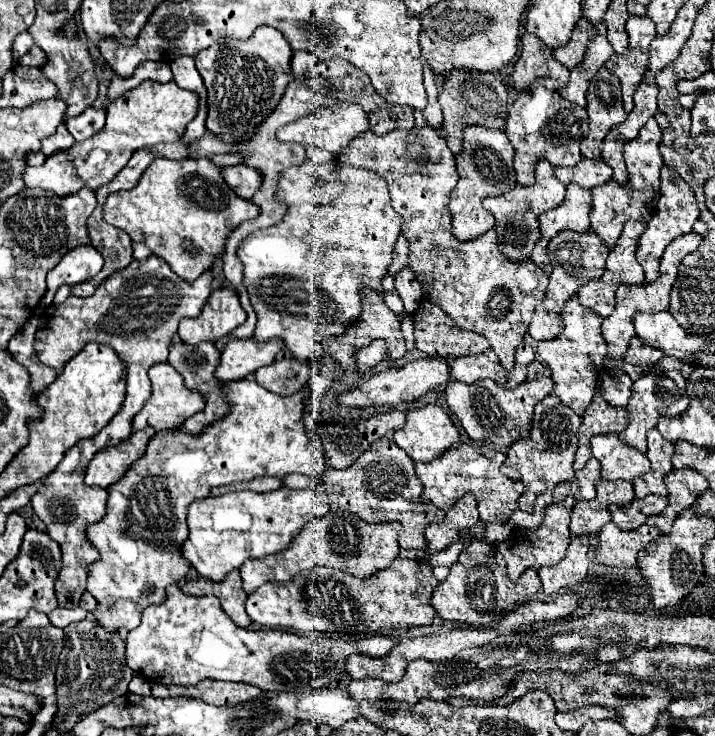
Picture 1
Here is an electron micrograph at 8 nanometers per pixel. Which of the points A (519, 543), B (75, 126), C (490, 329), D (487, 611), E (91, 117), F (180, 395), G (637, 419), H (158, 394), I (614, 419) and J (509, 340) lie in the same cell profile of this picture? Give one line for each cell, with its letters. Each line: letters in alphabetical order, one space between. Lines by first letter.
A
B E
C J
D
F H
G
I

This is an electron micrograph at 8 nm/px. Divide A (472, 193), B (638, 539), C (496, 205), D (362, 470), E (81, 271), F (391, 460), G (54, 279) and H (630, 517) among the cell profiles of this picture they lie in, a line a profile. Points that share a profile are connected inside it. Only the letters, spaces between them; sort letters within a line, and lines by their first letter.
A
B
C
D F
E G
H

